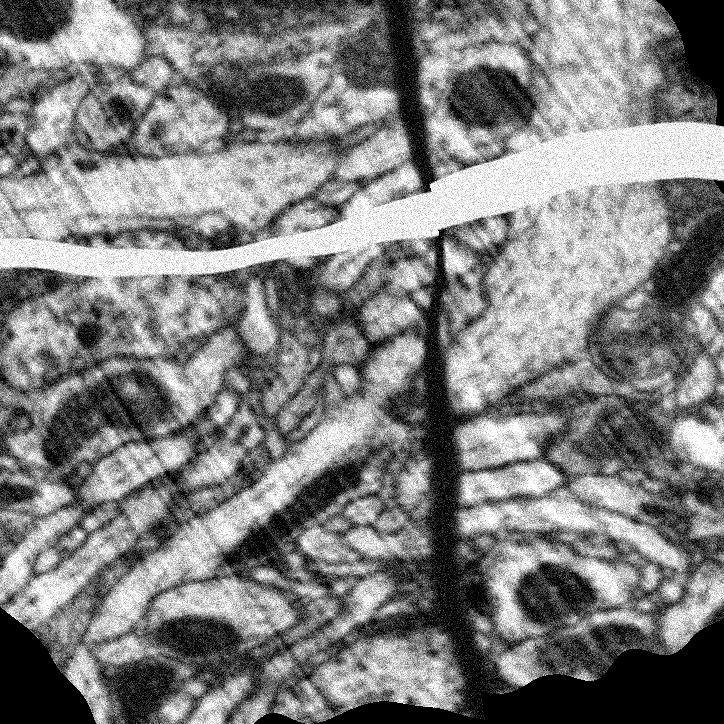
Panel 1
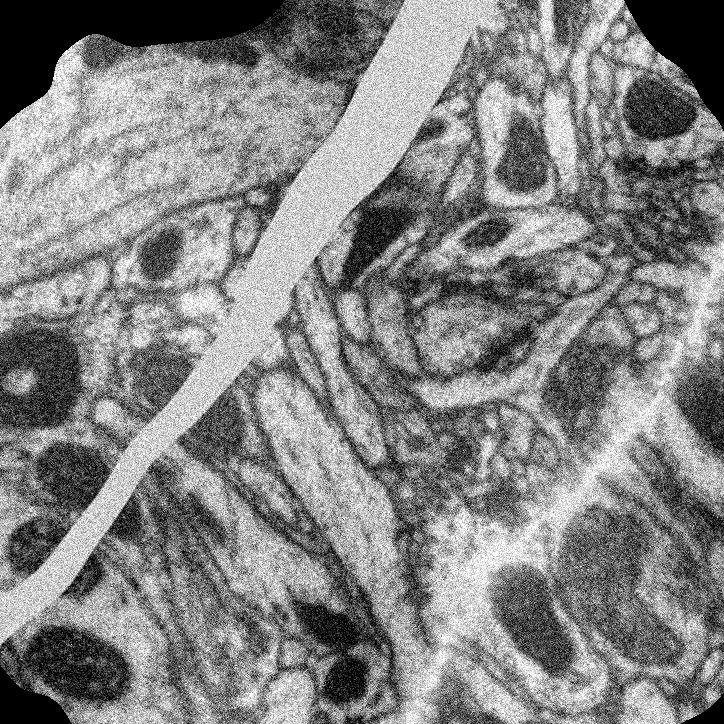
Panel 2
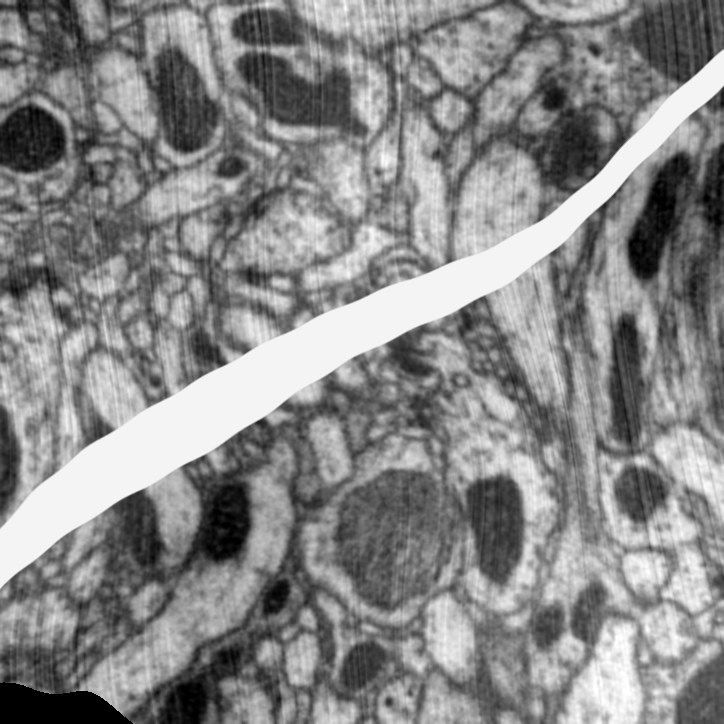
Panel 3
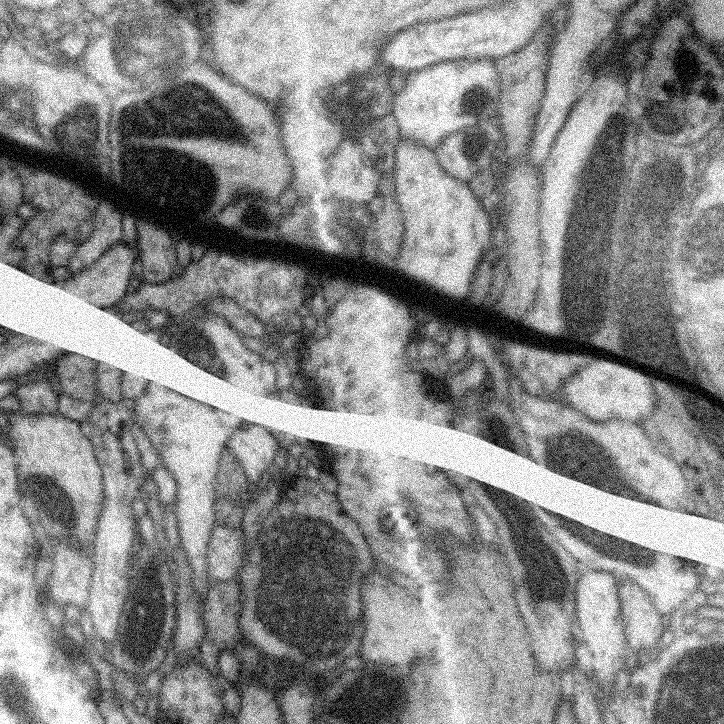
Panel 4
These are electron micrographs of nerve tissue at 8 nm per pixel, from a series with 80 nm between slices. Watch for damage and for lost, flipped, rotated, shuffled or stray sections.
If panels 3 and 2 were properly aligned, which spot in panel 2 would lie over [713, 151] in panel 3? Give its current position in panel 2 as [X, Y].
[90, 447]

